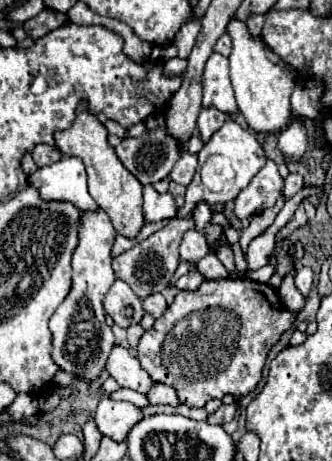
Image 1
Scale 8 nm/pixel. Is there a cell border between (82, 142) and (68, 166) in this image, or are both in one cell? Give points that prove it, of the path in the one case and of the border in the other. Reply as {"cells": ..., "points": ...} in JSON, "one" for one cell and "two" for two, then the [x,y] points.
{"cells":"two","points":[[63,155],[82,159],[87,172],[88,192],[96,201],[99,209]]}

